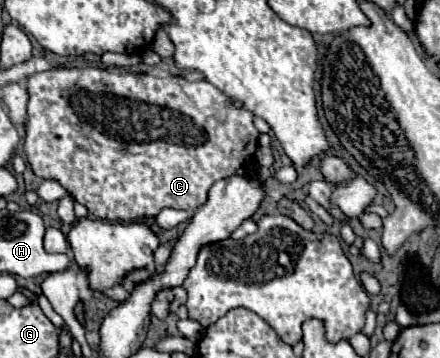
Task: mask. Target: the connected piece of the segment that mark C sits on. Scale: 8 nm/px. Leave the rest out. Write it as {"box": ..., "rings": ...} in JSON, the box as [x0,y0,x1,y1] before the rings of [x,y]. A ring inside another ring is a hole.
{"box":[24,67,258,221],"rings":[[[58,67],[54,71],[44,71],[44,73],[32,73],[28,77],[28,123],[26,123],[26,137],[24,137],[24,153],[26,159],[34,171],[36,177],[42,179],[54,179],[58,181],[78,203],[86,205],[88,211],[106,221],[136,221],[136,219],[146,219],[152,221],[160,209],[172,207],[172,209],[182,209],[188,213],[194,213],[198,207],[206,203],[208,189],[224,179],[234,175],[246,161],[246,157],[254,155],[258,147],[258,129],[252,123],[252,113],[242,107],[240,101],[230,101],[220,89],[214,89],[206,79],[190,83],[182,77],[156,77],[156,75],[132,75],[132,73],[120,73],[120,71],[110,71],[110,69],[96,69],[96,67]]]}

